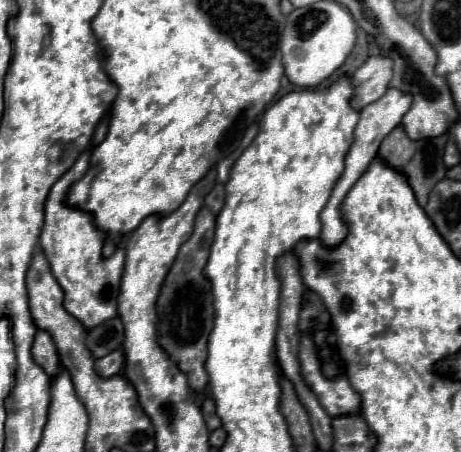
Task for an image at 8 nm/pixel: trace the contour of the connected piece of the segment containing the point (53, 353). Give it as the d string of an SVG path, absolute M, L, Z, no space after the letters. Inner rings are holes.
M43 330L37 332L31 354L33 354L33 360L47 372L49 378L55 378L61 372L61 362L59 362L57 348L53 346L53 340L49 338L49 334L45 334Z

